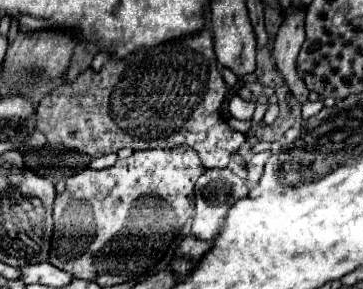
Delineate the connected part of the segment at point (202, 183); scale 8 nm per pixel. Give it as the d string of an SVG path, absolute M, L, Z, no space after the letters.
M229 168L205 170L195 184L195 222L193 234L201 240L213 240L223 228L227 210L249 194L245 182Z

